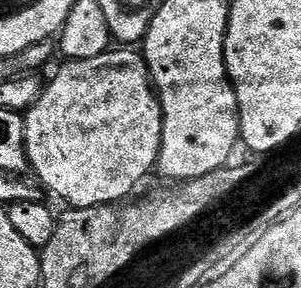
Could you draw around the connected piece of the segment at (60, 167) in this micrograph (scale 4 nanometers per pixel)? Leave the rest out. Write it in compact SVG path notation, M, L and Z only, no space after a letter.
M112 48L106 50L101 56L93 56L93 60L70 60L62 63L64 66L55 74L51 83L46 83L45 89L40 93L39 99L26 111L25 140L27 141L27 161L30 169L60 198L68 202L68 207L80 210L81 208L93 208L94 206L109 206L122 203L130 199L131 194L143 182L143 177L150 170L156 169L159 160L159 149L163 143L163 106L159 103L159 95L151 81L151 74L147 70L147 62L142 53L135 48Z

